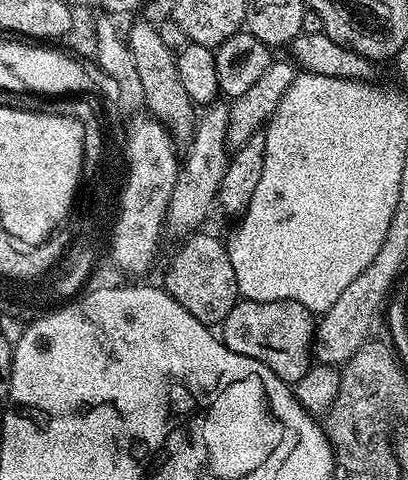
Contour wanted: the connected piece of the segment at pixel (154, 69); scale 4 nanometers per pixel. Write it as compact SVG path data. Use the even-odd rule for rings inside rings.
M145 18L135 19L129 30L127 26L127 41L131 57L135 60L135 68L139 70L139 84L143 86L143 102L144 105L149 105L148 111L164 122L170 131L188 131L195 122L195 103L187 96L183 80L179 80L179 68L170 43L157 31L156 25Z

